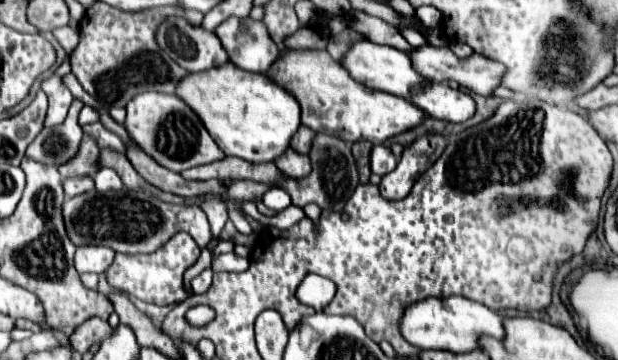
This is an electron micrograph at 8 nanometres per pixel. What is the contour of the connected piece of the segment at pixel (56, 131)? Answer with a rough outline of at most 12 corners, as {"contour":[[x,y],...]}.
{"contour":[[73,99],[61,127],[41,131],[27,157],[61,165],[77,153],[83,129]]}

